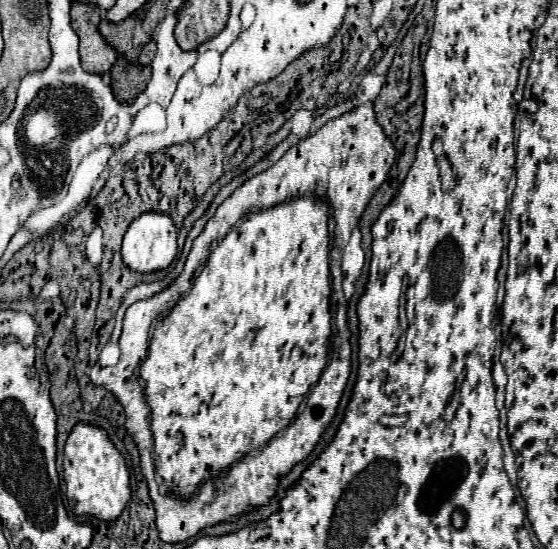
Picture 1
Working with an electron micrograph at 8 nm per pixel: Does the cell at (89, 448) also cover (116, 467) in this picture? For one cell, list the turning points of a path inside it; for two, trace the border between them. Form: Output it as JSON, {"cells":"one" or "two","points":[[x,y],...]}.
{"cells":"one","points":[[95,466]]}

